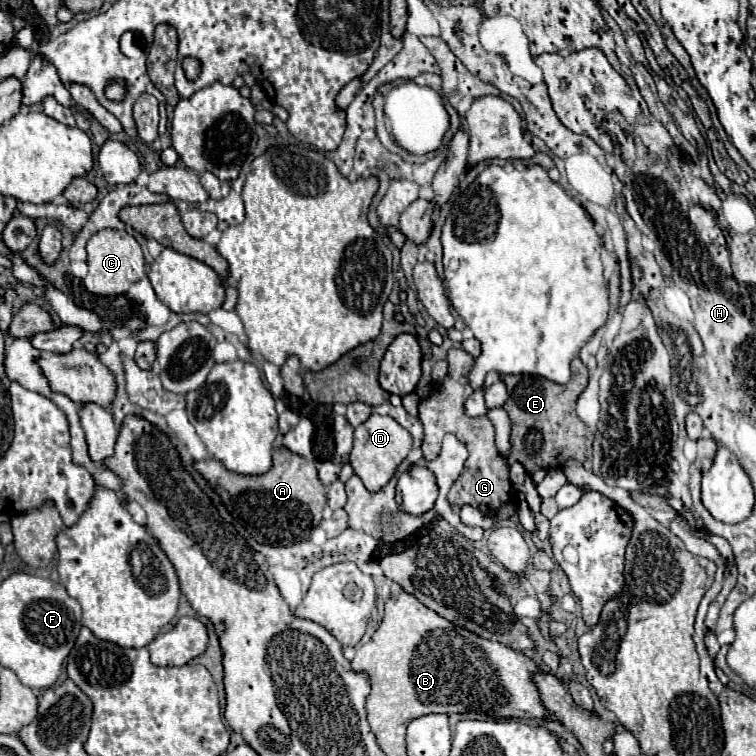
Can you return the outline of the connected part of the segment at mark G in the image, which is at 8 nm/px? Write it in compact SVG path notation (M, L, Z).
M455 348L449 350L449 364L455 372L447 374L447 378L439 384L433 386L431 394L421 400L419 404L419 420L425 428L425 436L423 436L423 458L425 460L433 460L437 458L437 454L441 452L441 440L445 434L455 434L457 440L461 440L467 450L469 450L469 460L465 466L463 476L459 478L459 482L453 486L453 496L449 496L451 504L457 506L465 506L471 504L473 508L479 508L483 514L493 516L497 512L497 508L501 504L505 504L511 498L511 482L509 482L509 466L507 462L499 456L497 448L495 448L495 428L491 424L491 420L487 416L477 416L477 418L469 418L465 416L463 404L467 400L467 396L471 396L471 386L465 378L465 372L473 366L475 358L469 356L465 350Z

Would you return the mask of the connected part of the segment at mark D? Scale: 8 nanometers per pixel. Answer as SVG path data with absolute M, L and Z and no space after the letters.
M371 414L369 420L365 420L361 426L355 428L353 450L349 454L349 462L355 474L363 480L365 488L369 492L377 492L393 478L397 466L405 460L411 446L413 446L413 438L399 422L395 422L391 416Z

